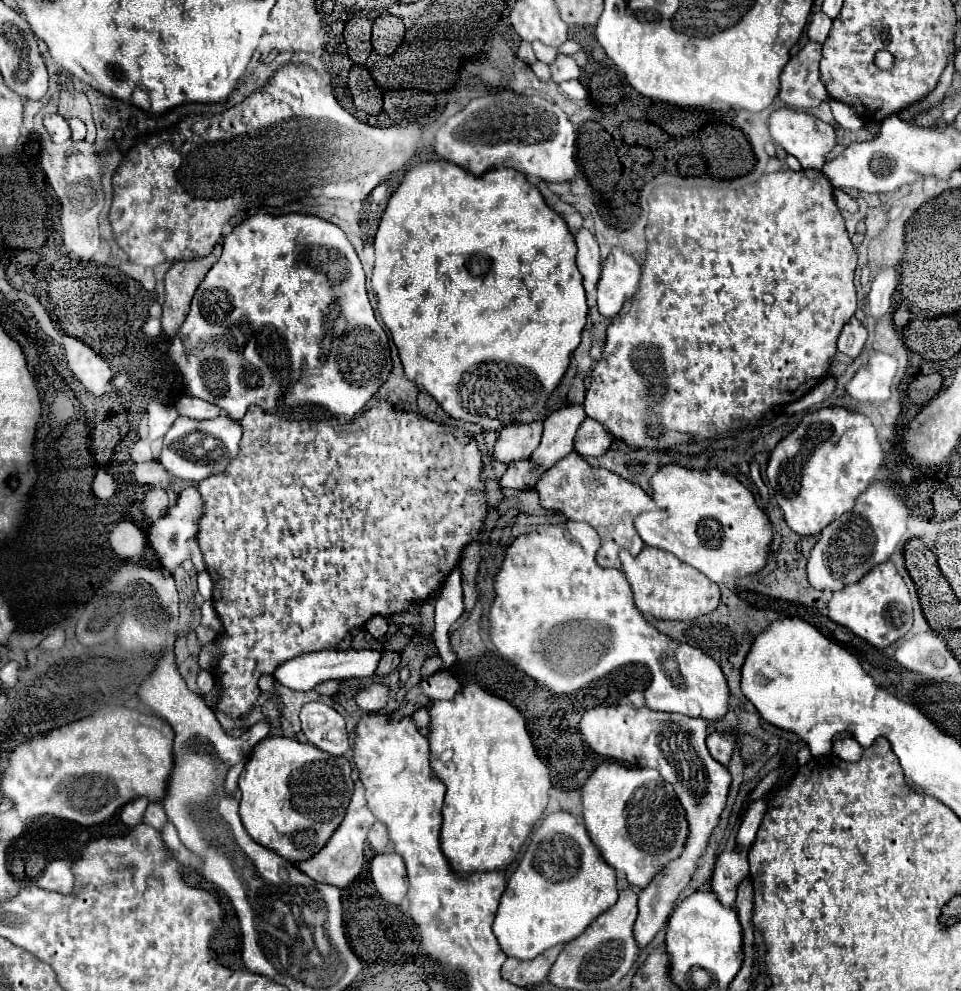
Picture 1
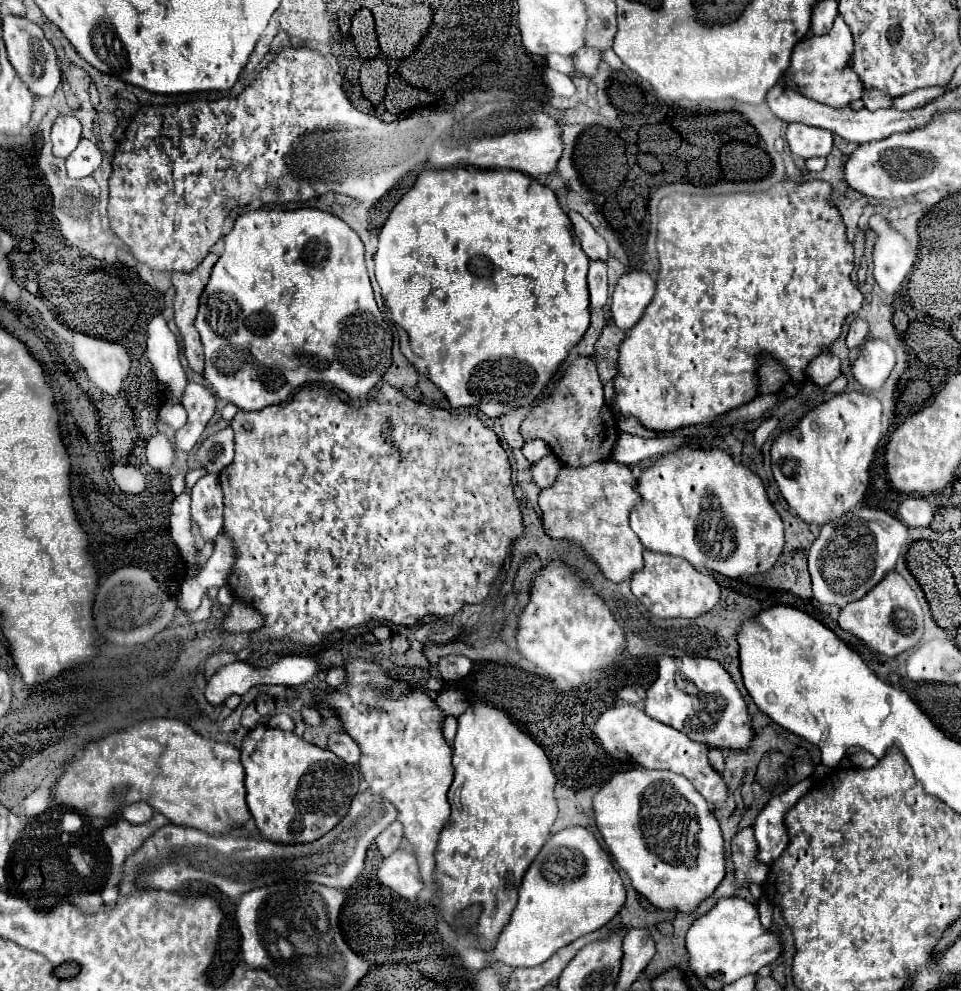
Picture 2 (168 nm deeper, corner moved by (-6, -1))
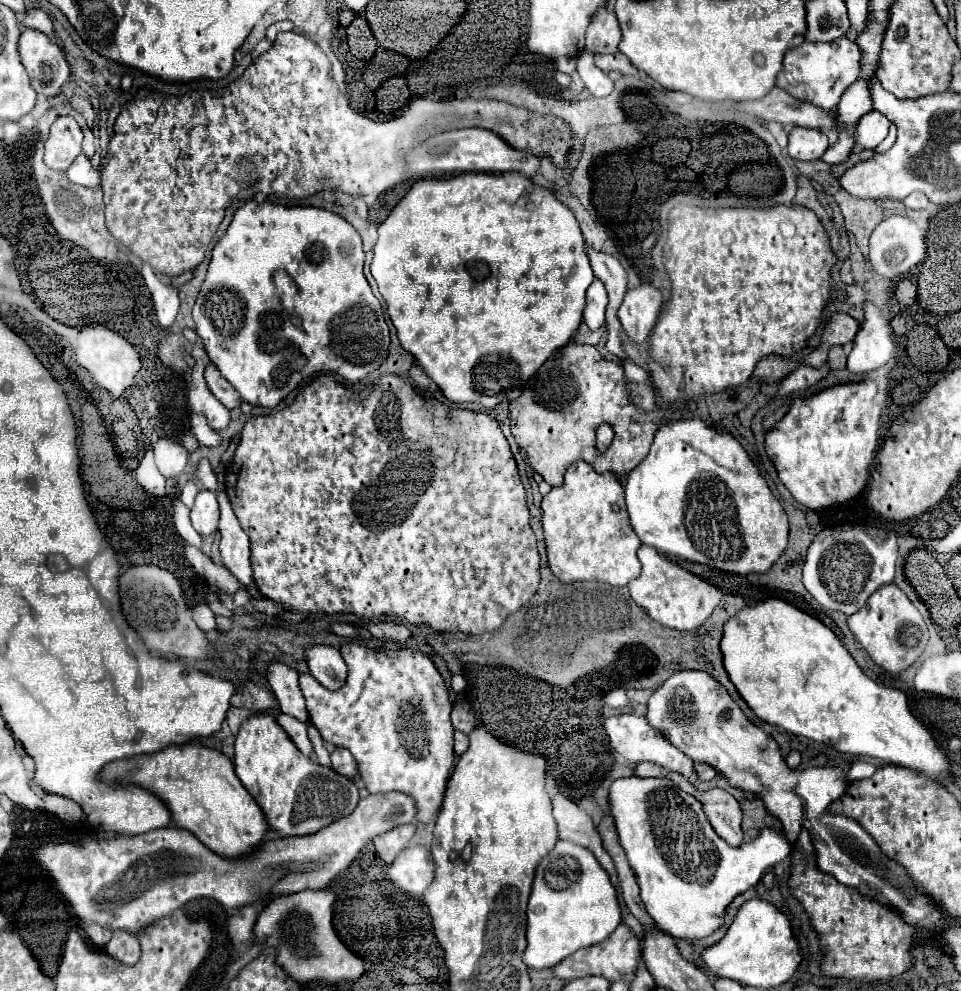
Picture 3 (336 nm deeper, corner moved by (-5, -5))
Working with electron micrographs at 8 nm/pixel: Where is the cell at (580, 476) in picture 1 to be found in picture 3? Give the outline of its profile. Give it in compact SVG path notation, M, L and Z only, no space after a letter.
M578 460L568 468L564 484L552 488L542 498L542 530L548 566L562 582L596 580L626 586L632 578L638 578L640 560L636 552L642 542L630 528L622 496L624 488L614 472L600 474L592 464Z

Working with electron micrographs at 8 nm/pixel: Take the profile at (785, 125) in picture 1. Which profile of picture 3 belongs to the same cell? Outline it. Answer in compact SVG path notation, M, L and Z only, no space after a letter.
M792 128L788 134L788 154L794 160L818 160L828 148L828 138L820 130Z

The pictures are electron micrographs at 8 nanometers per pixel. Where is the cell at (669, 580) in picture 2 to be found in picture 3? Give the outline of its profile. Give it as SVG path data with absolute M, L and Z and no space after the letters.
M642 544L638 550L638 560L642 562L642 572L636 580L630 580L630 596L638 606L642 606L650 618L660 622L666 628L676 628L676 630L694 630L698 624L702 624L716 604L722 598L722 592L708 584L706 580L690 574L682 566L670 562L662 554L658 554L654 548Z

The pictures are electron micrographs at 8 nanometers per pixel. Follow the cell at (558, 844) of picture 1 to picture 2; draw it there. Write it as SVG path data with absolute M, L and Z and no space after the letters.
M581 826L565 828L547 840L529 866L519 888L517 908L499 936L495 960L513 968L539 966L559 948L609 924L623 904L621 876L593 832Z

